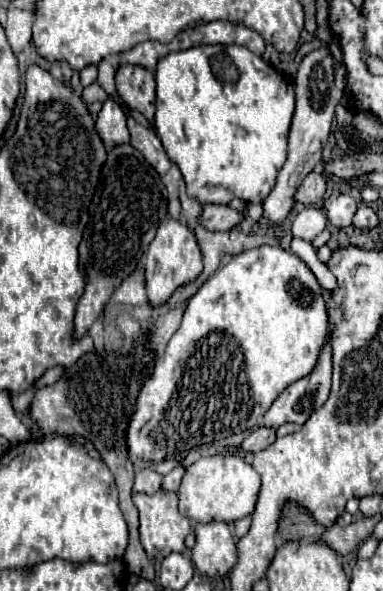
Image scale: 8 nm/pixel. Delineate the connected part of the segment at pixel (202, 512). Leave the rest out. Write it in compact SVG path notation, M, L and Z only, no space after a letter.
M232 453L202 457L190 467L186 467L184 479L178 489L180 513L188 519L194 519L194 523L208 523L210 519L234 523L254 511L258 491L260 491L260 475L242 457Z

